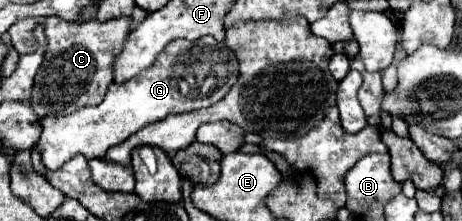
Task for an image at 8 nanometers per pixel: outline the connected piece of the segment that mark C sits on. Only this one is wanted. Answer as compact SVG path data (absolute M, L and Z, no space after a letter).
M46 17L44 29L48 45L42 67L34 77L34 89L30 97L34 113L40 119L50 115L60 117L70 115L86 105L100 105L106 89L114 81L112 63L132 31L130 17L110 19L106 23L98 23L96 19L88 23L70 23L58 17Z

